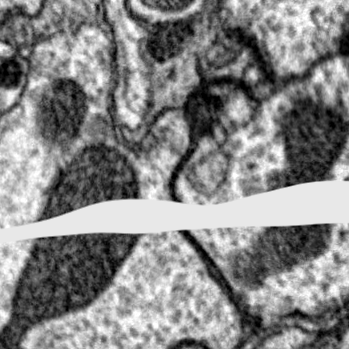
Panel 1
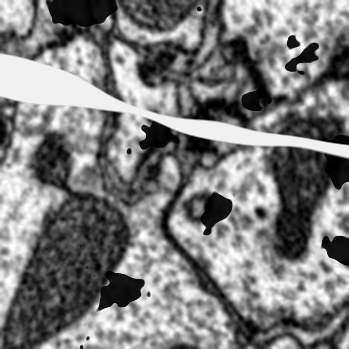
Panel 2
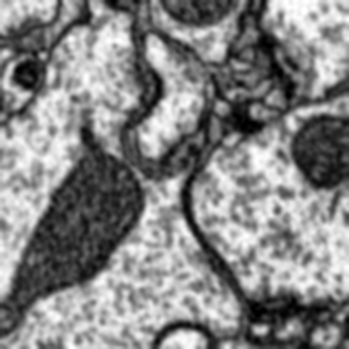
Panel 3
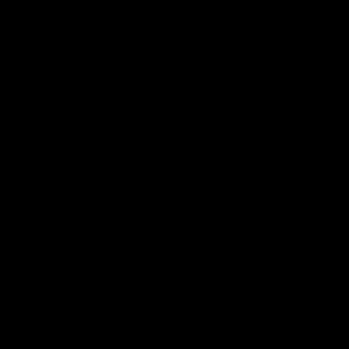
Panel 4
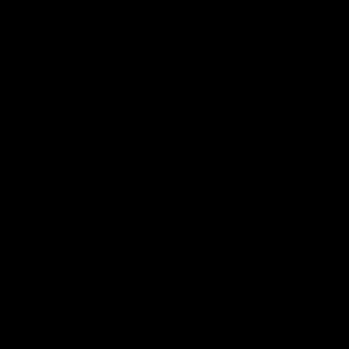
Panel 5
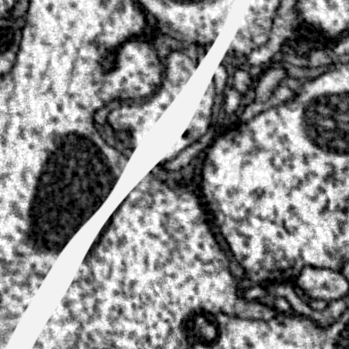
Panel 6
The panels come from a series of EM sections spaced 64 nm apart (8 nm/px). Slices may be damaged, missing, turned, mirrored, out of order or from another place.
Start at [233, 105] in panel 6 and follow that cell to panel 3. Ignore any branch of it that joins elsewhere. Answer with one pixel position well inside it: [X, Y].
[221, 108]

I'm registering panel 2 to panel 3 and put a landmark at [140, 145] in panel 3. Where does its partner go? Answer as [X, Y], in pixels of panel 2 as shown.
[118, 174]

